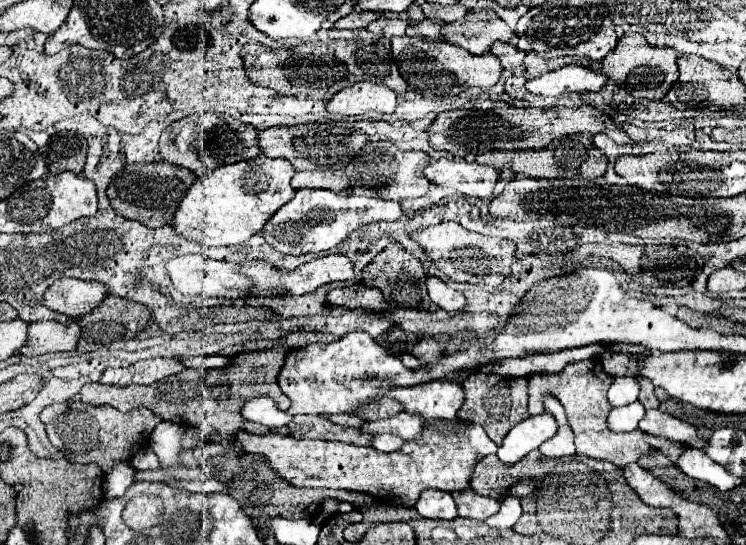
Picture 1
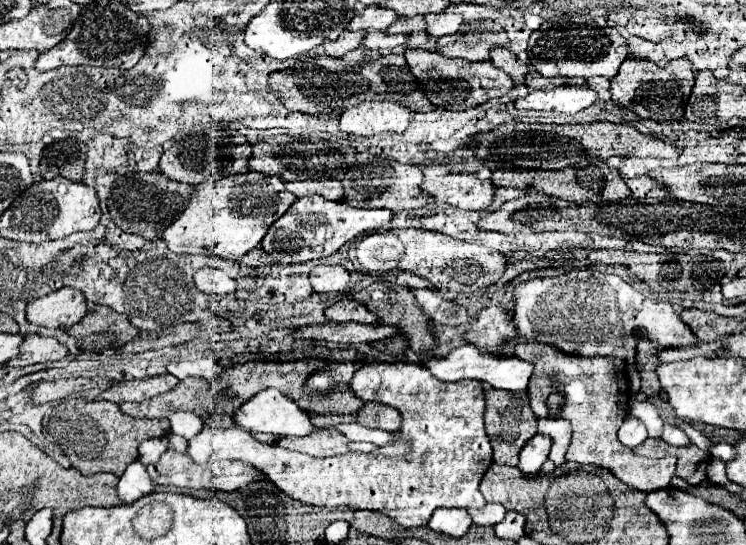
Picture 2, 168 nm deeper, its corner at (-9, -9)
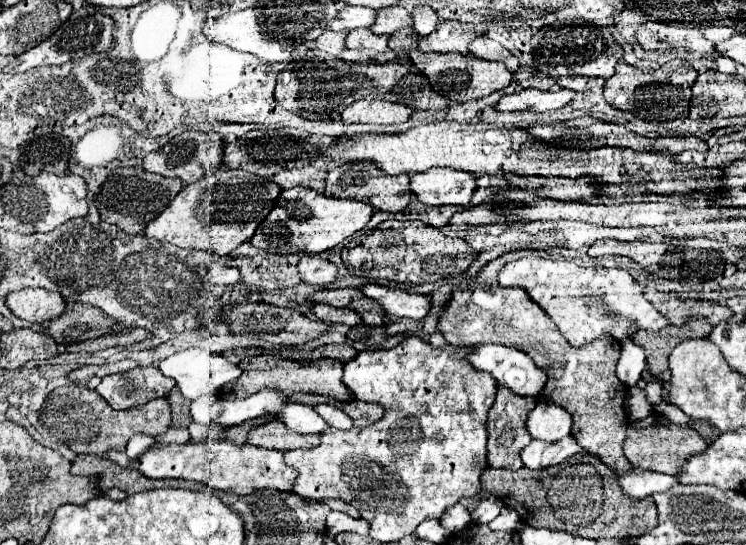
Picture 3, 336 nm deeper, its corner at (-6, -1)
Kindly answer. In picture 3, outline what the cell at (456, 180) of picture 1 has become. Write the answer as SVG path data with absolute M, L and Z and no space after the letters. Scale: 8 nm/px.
M434 168L422 174L412 174L410 190L420 202L428 206L466 206L474 196L476 178L472 174L450 168Z

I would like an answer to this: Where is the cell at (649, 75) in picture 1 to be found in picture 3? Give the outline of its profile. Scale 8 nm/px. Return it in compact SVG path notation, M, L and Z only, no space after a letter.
M672 60L652 72L642 72L630 64L618 64L614 76L604 84L604 98L612 108L628 110L636 118L668 126L668 136L676 136L676 132L684 130L682 122L690 114L690 88L696 76L696 70L684 60Z

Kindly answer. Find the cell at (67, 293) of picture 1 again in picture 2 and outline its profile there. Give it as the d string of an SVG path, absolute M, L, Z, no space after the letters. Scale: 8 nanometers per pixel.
M61 288L47 296L35 298L27 306L27 318L47 328L71 328L87 314L85 294L77 288Z

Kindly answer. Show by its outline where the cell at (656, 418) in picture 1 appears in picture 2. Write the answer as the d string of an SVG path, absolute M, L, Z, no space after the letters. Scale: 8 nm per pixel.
M647 400L645 402L631 402L629 414L639 418L647 426L651 438L661 438L663 436L663 420L661 420L661 416L657 414L657 410L651 402L647 402Z

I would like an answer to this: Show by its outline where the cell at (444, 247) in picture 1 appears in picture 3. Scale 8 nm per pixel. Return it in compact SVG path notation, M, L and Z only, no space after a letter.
M386 220L378 228L370 230L366 236L358 236L358 240L352 240L348 246L342 248L342 252L346 254L346 258L342 260L346 262L348 274L370 280L386 278L408 286L436 282L440 278L454 276L456 272L462 274L478 256L466 240L448 238L438 228L432 228L420 220Z

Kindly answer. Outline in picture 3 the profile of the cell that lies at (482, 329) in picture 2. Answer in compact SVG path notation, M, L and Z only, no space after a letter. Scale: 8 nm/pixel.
M470 282L468 286L456 286L444 304L438 330L444 334L448 344L466 344L466 346L476 346L476 344L500 344L500 346L510 346L516 350L526 352L540 368L548 372L548 382L540 394L540 400L554 402L574 416L574 426L572 434L574 438L594 456L598 456L604 464L608 466L632 466L626 462L626 456L622 454L622 442L626 438L626 426L628 426L628 416L624 410L624 396L626 396L626 386L616 378L616 362L620 358L620 342L614 340L612 336L604 334L598 336L594 342L574 348L556 328L552 318L536 304L532 298L526 294L526 290L518 286L500 286L500 284L476 284Z

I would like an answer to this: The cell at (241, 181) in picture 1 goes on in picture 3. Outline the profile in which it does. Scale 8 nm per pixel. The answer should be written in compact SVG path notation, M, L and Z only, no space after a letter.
M220 168L214 174L206 174L198 182L184 186L166 210L146 224L144 236L188 250L208 250L218 256L228 256L234 248L254 236L258 224L274 208L274 200L278 200L280 192L282 188L268 178L248 174L246 170Z

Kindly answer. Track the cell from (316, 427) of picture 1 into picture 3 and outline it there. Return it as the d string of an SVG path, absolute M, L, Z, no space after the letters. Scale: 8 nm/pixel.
M272 420L272 422L248 432L248 444L272 448L272 450L280 450L280 452L296 450L296 448L312 448L312 446L318 446L318 442L320 442L320 436L296 434L296 432L288 430L280 420Z

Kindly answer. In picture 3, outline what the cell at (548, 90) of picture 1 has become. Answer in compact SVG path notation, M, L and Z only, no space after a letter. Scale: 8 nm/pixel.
M558 88L558 90L522 90L518 94L504 94L496 104L498 112L518 112L518 110L532 110L532 112L552 112L566 106L574 98L572 90Z

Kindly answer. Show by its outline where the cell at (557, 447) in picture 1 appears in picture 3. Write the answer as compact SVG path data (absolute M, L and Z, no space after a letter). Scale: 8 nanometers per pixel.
M538 402L526 422L528 432L536 440L562 440L570 434L572 414L552 402Z

